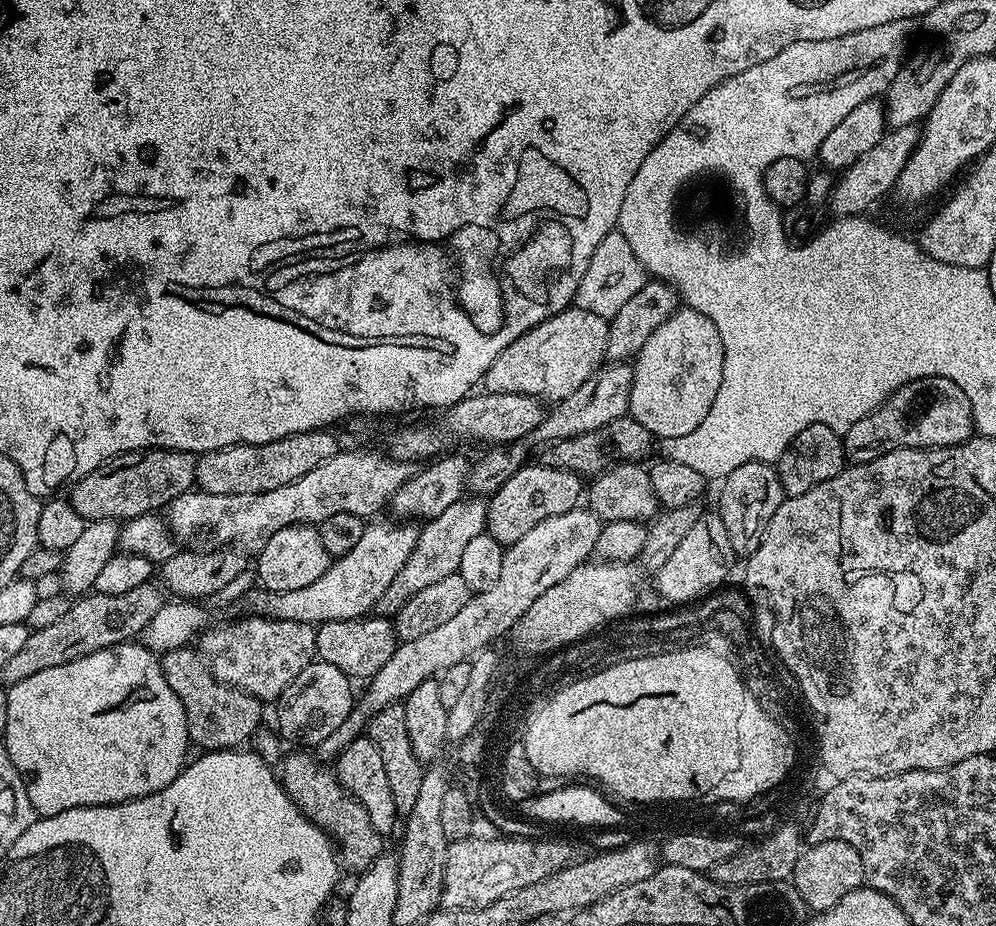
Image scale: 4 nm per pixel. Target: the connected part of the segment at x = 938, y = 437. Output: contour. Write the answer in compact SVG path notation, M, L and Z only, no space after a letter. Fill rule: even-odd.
M927 376L921 380L911 380L908 384L903 384L901 388L896 389L883 404L879 404L870 414L866 414L866 418L862 418L858 422L854 422L854 426L850 426L848 432L843 433L844 455L853 464L869 464L874 458L878 458L882 454L892 452L896 448L949 448L952 444L960 444L963 440L969 439L973 435L974 425L972 422L972 403L970 398L966 398L957 384L950 378L942 378L941 376Z

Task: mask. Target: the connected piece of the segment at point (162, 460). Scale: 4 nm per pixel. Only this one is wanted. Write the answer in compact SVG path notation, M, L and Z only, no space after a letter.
M143 448L137 452L124 452L98 466L90 474L71 485L70 499L74 510L89 520L123 522L138 518L147 512L159 513L167 509L178 494L193 491L196 483L197 457L191 452L169 448Z

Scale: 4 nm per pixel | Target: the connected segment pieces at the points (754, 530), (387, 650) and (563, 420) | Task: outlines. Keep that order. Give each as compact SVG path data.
M763 460L746 462L746 466L738 466L738 470L723 477L721 484L724 485L720 488L718 514L726 526L726 534L730 534L730 546L737 557L750 557L754 550L758 550L770 518L774 518L778 506L782 506L786 498L784 487L775 467Z
M369 614L359 620L338 620L326 622L316 628L316 655L330 666L338 666L342 674L353 681L367 682L372 679L390 654L394 654L398 643L396 628L393 621L384 614Z
M605 362L601 364L600 369L593 374L590 378L586 378L586 382L582 382L582 386L578 386L578 390L574 390L574 394L570 394L564 400L555 401L554 407L556 408L547 413L541 424L539 424L534 433L535 439L540 439L540 442L551 442L554 440L561 440L562 438L574 438L578 434L586 434L590 430L598 430L598 426L606 426L606 422L610 422L614 418L622 418L628 415L628 403L630 402L630 390L632 389L632 370L633 365L628 362Z

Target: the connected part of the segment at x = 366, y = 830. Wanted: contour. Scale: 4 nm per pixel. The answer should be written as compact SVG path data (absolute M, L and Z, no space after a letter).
M296 750L300 752L292 752L283 757L278 764L278 775L280 783L283 784L286 794L300 808L300 813L310 822L314 822L324 831L325 834L332 837L333 845L338 849L339 859L342 861L343 867L348 868L354 874L361 874L367 871L369 866L376 861L385 851L385 837L378 831L374 830L374 825L370 823L370 818L366 815L366 810L362 807L362 802L358 802L358 798L354 798L342 786L342 782L336 776L335 771L331 767L328 768L323 759L319 755L313 754L308 750Z

